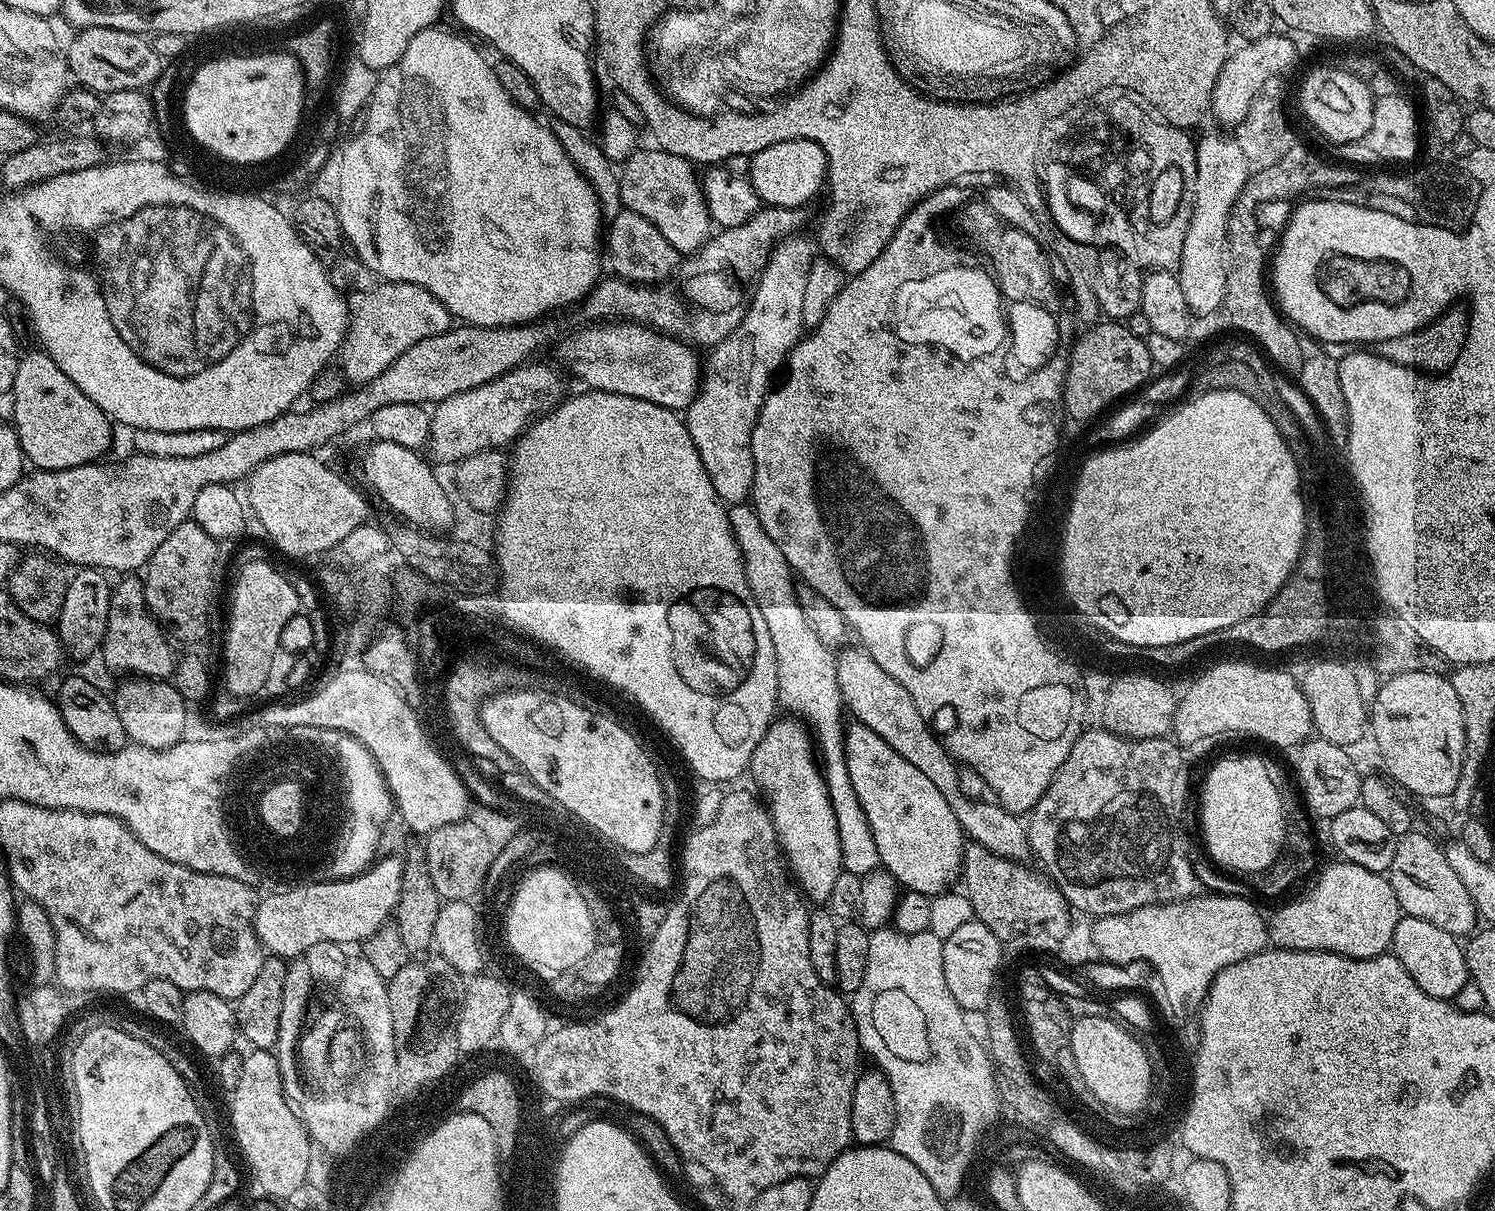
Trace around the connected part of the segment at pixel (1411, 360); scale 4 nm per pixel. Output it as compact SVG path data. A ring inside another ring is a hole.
M1472 286L1460 290L1440 308L1437 316L1423 319L1418 330L1403 333L1398 338L1382 338L1382 358L1392 362L1392 368L1400 366L1404 371L1419 370L1418 368L1453 368L1460 360L1460 344L1466 338L1470 326L1473 326L1477 303L1475 294L1475 287Z

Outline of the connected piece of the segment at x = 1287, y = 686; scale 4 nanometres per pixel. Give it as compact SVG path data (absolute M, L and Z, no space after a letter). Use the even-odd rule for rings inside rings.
M1230 662L1225 667L1219 667L1218 670L1212 671L1208 676L1199 676L1199 684L1192 688L1192 696L1188 696L1184 702L1183 707L1180 708L1180 714L1177 719L1176 728L1178 729L1177 741L1181 745L1196 744L1199 740L1208 740L1211 736L1224 736L1227 732L1237 732L1240 736L1257 736L1260 740L1265 740L1268 744L1273 744L1276 748L1285 748L1291 750L1298 744L1303 744L1305 740L1313 735L1314 729L1312 727L1312 715L1310 714L1310 706L1306 702L1306 694L1300 689L1300 681L1294 684L1292 682L1297 678L1291 671L1279 672L1275 666L1260 668L1257 664L1249 664L1248 662L1235 663Z

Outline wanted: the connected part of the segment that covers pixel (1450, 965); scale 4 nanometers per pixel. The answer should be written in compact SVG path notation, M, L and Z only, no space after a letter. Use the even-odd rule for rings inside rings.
M1401 915L1398 926L1394 926L1390 952L1398 958L1398 962L1402 962L1402 966L1406 966L1406 974L1414 978L1422 991L1439 1000L1451 1001L1470 979L1461 941L1446 930L1434 926L1434 922Z

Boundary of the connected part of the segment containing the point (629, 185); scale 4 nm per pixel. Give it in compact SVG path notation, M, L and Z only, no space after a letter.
M637 150L623 161L621 202L627 211L654 222L674 250L682 254L698 251L713 235L714 225L704 201L704 186L697 169L686 158L659 150Z

